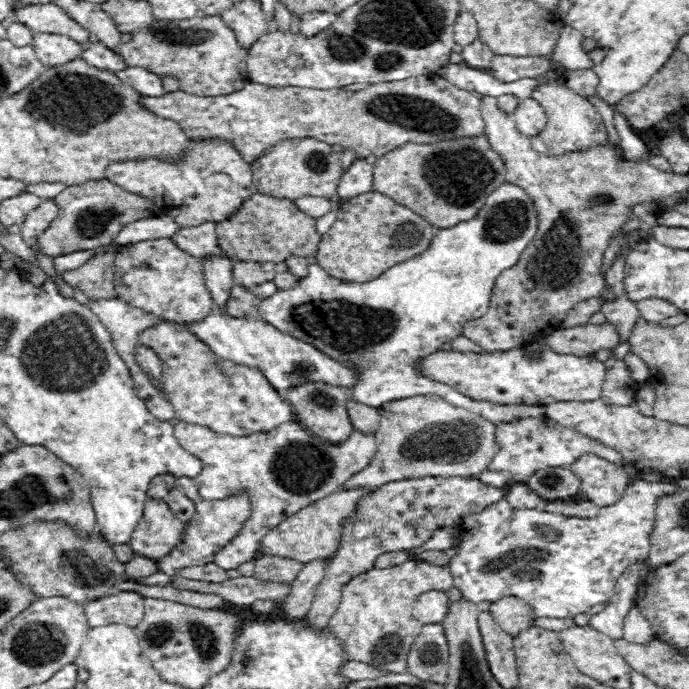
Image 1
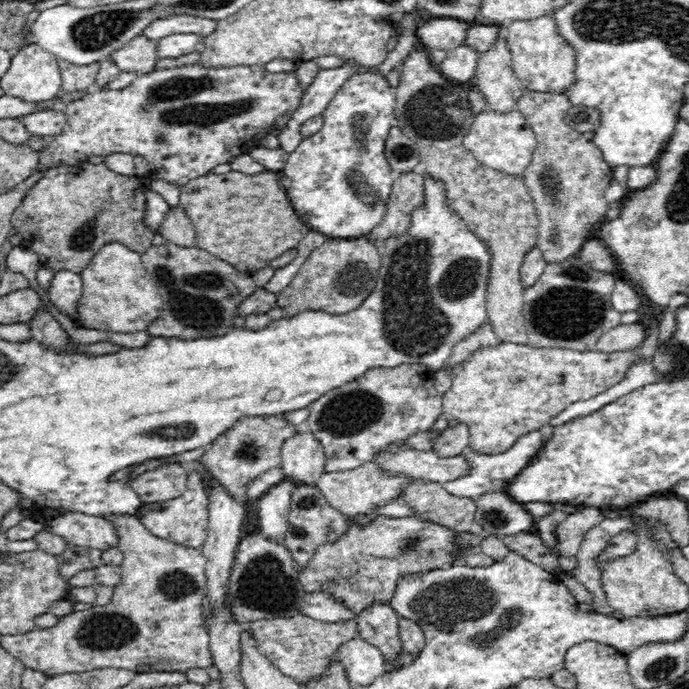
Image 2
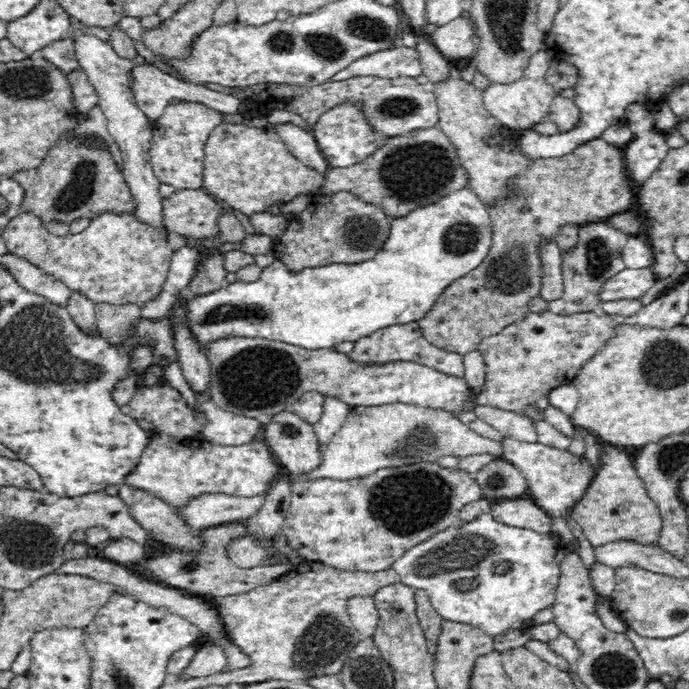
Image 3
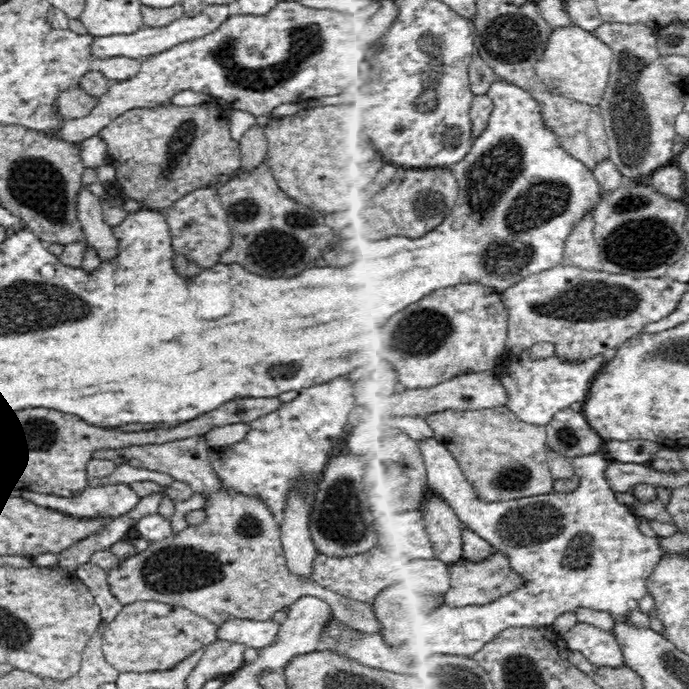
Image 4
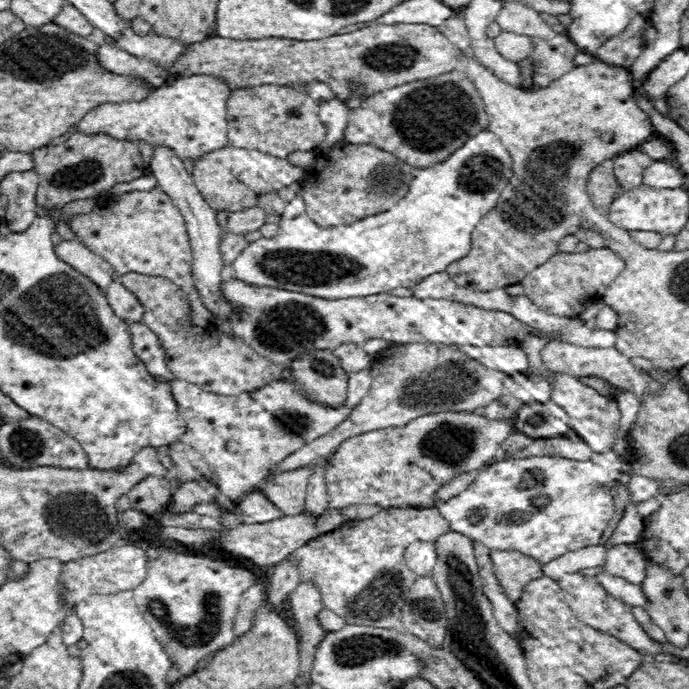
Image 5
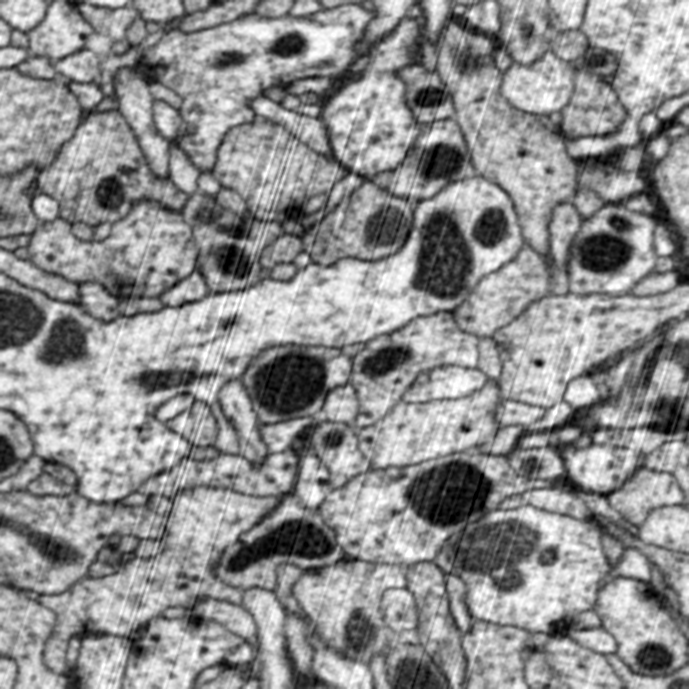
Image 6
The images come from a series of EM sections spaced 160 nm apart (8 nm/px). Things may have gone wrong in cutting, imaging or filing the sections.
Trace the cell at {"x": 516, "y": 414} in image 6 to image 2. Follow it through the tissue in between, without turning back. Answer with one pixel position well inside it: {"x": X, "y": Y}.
{"x": 426, "y": 466}

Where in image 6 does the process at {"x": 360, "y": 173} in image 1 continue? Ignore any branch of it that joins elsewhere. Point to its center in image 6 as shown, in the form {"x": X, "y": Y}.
{"x": 312, "y": 131}

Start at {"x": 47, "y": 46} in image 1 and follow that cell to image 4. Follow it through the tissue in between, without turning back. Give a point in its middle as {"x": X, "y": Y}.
{"x": 111, "y": 11}

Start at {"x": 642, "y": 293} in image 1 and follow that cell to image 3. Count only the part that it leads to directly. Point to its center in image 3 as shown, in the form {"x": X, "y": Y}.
{"x": 631, "y": 283}

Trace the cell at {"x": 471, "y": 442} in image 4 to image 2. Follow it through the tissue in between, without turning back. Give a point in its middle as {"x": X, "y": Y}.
{"x": 433, "y": 503}

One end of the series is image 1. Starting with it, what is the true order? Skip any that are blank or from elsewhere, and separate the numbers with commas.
1, 5, 3, 6, 2, 4

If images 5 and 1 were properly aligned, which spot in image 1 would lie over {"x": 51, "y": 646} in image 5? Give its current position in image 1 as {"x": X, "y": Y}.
{"x": 47, "y": 685}

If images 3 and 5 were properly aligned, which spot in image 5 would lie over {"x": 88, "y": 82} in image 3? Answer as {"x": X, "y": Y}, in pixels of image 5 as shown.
{"x": 93, "y": 49}

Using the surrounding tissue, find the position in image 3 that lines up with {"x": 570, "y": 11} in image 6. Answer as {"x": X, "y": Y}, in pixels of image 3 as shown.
{"x": 549, "y": 22}

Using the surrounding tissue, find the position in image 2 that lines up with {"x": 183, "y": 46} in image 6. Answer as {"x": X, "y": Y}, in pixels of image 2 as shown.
{"x": 156, "y": 99}

